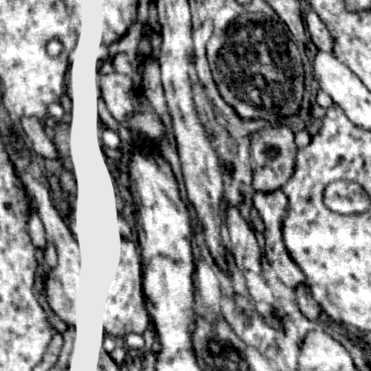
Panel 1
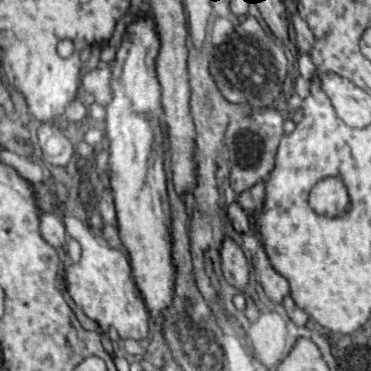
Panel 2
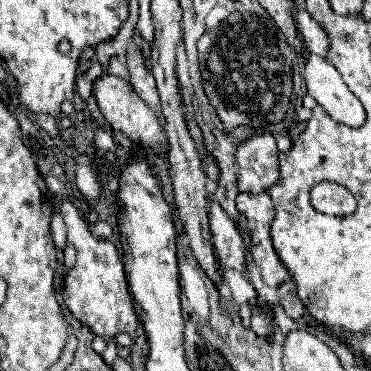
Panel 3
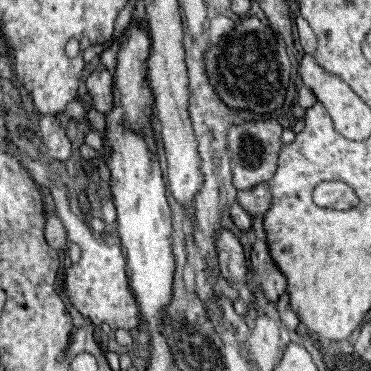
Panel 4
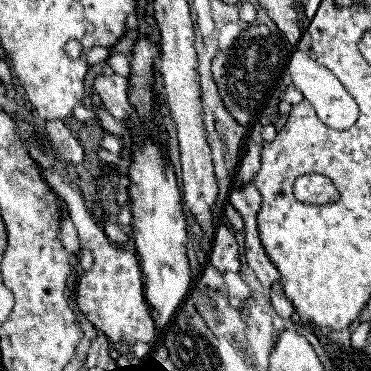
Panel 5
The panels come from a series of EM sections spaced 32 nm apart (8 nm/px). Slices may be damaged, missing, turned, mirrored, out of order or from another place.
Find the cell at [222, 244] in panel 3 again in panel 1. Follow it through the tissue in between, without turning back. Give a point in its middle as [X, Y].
[244, 246]

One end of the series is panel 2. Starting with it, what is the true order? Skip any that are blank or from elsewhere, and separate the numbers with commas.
2, 4, 5, 1, 3

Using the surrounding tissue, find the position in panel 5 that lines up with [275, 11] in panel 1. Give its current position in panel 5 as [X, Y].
[277, 24]

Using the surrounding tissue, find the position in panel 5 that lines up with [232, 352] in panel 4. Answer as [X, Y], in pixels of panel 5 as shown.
[224, 342]

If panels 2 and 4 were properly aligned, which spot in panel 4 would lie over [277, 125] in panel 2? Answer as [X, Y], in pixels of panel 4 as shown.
[277, 131]

